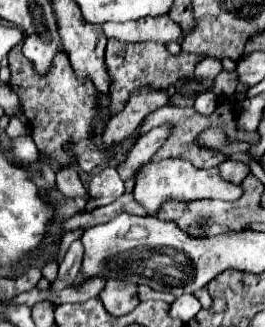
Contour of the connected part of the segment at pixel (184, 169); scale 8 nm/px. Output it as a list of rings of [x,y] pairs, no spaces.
[[[164,159],[158,163],[148,163],[136,177],[136,187],[134,187],[134,197],[136,201],[154,215],[158,207],[166,199],[222,199],[222,201],[236,201],[242,197],[242,187],[236,183],[230,183],[222,179],[218,167],[212,169],[198,169],[190,161],[184,159]]]

